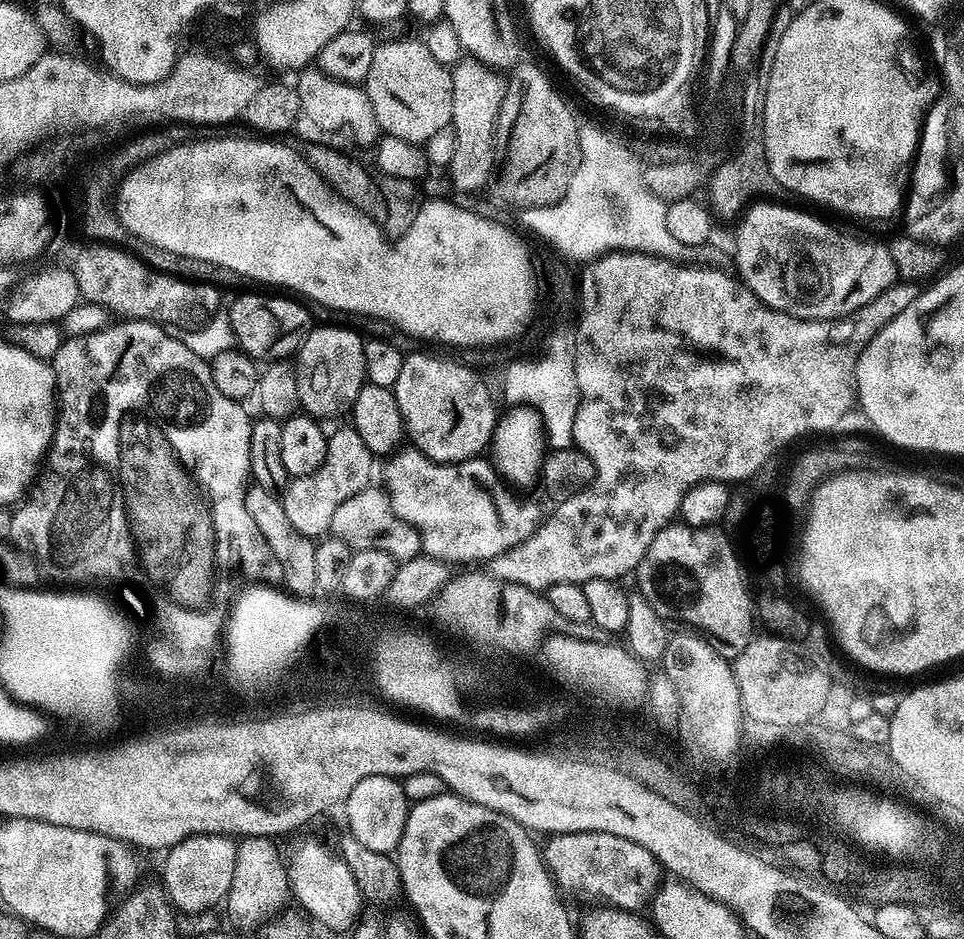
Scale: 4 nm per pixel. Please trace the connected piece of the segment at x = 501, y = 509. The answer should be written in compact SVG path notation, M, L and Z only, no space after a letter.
M399 451L385 463L389 464L384 468L383 483L394 514L419 530L423 551L432 559L453 565L468 564L471 560L487 562L524 544L540 527L542 515L534 501L504 492L500 496L500 505L496 505L488 484L498 480L498 473L487 459L436 464L421 452L404 451Z

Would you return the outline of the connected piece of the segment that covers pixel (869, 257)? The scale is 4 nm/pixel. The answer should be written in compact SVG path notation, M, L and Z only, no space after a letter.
M764 198L749 204L739 217L740 225L736 228L735 271L744 285L766 306L799 320L840 320L897 283L894 258L890 258L887 243L847 236L820 216L772 203L776 202Z

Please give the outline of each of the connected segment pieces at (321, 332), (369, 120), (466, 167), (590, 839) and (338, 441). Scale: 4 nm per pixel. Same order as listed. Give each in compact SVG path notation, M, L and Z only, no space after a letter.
M316 326L308 333L304 343L298 349L300 361L295 361L294 367L298 378L298 394L300 408L313 418L332 416L339 408L351 409L353 402L366 383L366 354L364 353L365 337L351 332L348 328L332 328L333 326Z
M316 66L305 67L297 76L300 77L294 80L294 87L305 121L308 119L310 123L317 124L328 132L345 128L346 131L352 132L358 143L375 145L381 131L374 118L374 106L370 106L370 98L365 94L363 87L330 78Z
M464 58L457 68L451 69L452 89L454 90L454 110L452 111L452 123L450 125L454 138L456 139L456 149L454 158L446 169L446 175L452 179L452 184L460 192L480 192L488 184L488 179L493 179L498 168L498 148L496 152L496 123L501 123L502 109L506 99L504 84L500 81L501 76L497 71L487 68L485 64L471 58Z
M596 832L549 835L542 844L544 865L561 893L597 900L597 905L621 910L640 910L647 905L662 878L656 859L638 842L618 838L618 834Z
M345 426L338 432L331 433L328 436L328 449L322 466L309 476L289 479L288 487L283 489L282 503L290 526L303 536L323 537L332 527L338 506L342 506L346 498L354 498L354 494L373 483L372 463L372 452L366 450L366 442L358 438L355 428Z

